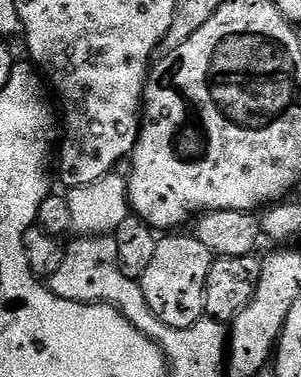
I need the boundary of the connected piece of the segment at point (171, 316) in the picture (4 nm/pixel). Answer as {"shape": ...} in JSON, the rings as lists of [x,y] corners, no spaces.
{"shape":[[[185,231],[158,236],[155,255],[151,255],[151,263],[147,263],[147,271],[143,271],[139,284],[149,312],[156,320],[167,323],[167,327],[186,329],[205,317],[207,271],[211,271],[215,258],[196,235],[188,237],[181,232]]]}

